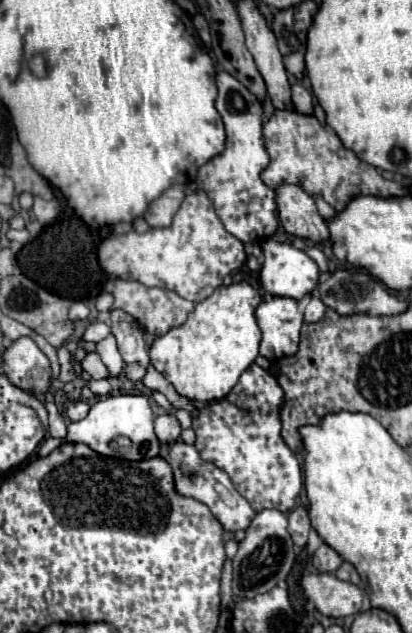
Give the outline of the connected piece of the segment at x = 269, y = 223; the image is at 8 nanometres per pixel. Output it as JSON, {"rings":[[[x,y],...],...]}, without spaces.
{"rings":[[[227,71],[217,73],[217,101],[215,107],[225,123],[227,143],[225,151],[213,157],[209,163],[199,167],[197,173],[197,187],[203,189],[209,199],[213,199],[215,211],[221,217],[225,229],[239,237],[243,243],[255,241],[263,243],[269,239],[277,229],[277,205],[275,205],[275,191],[269,189],[261,179],[259,173],[267,167],[269,155],[265,153],[263,139],[261,139],[261,113],[263,107],[259,99],[247,91],[233,75]]]}

